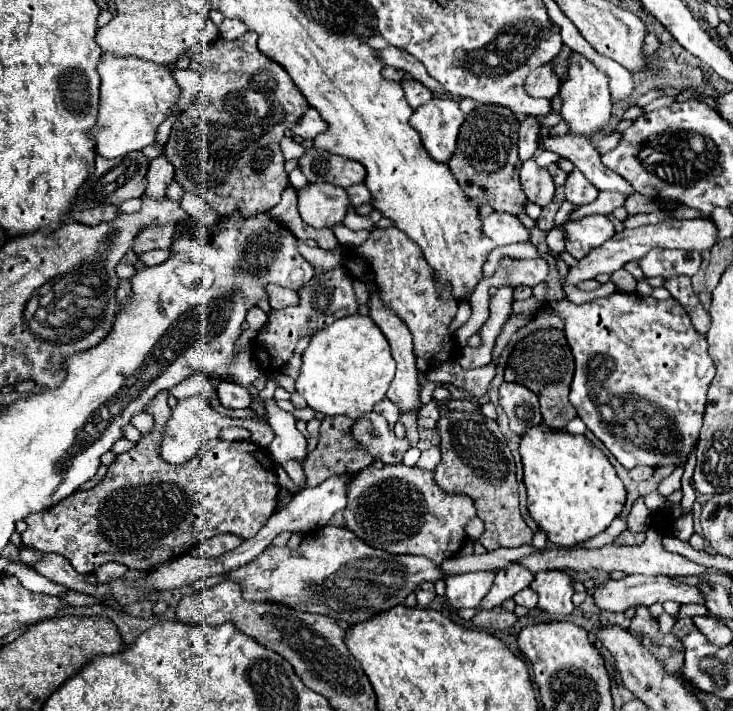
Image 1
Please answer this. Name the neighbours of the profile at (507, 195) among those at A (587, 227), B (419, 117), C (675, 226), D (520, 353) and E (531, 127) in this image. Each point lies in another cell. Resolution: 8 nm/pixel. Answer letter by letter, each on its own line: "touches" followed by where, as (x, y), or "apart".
A: apart
B: touches (457, 140)
C: apart
D: apart
E: touches (517, 144)

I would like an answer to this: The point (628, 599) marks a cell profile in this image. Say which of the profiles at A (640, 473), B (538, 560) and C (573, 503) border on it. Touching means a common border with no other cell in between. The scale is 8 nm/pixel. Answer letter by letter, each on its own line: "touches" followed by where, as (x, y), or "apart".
A: apart
B: touches (652, 574)
C: apart

